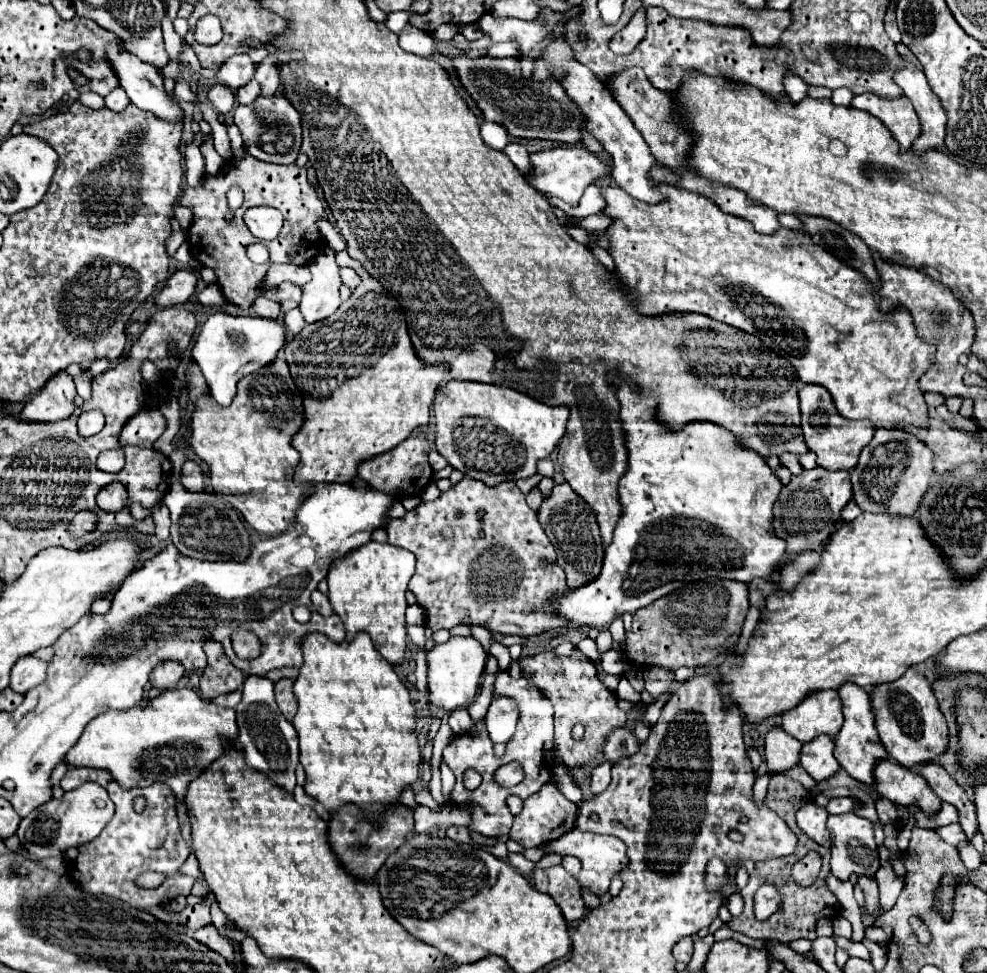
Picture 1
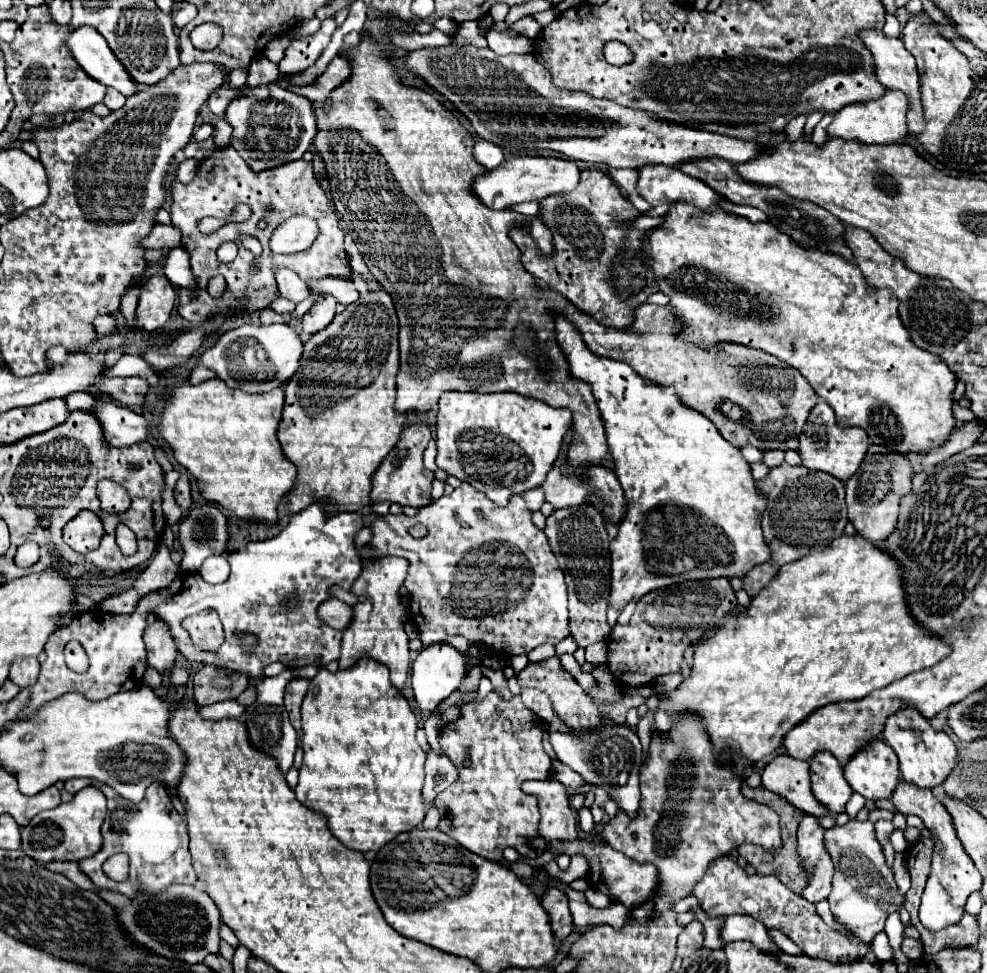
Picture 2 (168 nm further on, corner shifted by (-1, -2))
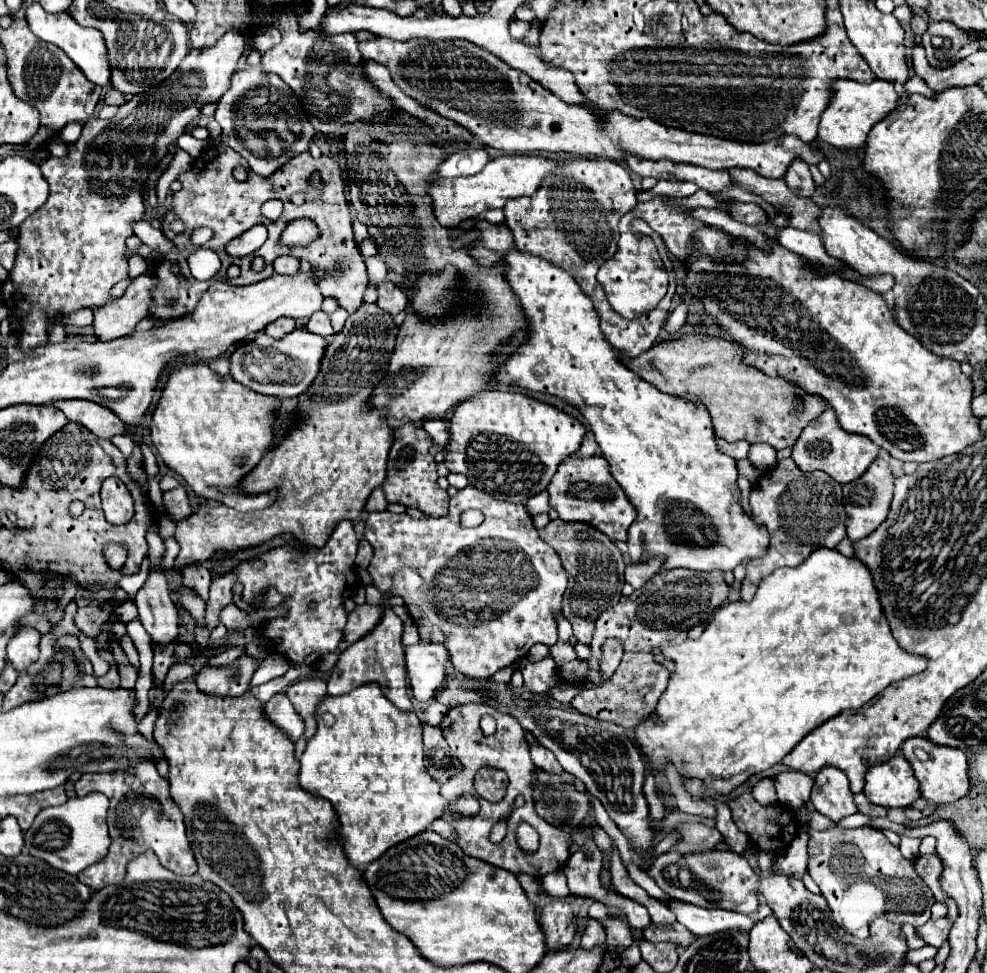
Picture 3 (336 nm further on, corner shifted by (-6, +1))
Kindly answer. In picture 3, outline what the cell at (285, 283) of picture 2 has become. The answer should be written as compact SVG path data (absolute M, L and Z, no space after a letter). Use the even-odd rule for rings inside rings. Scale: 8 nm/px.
M279 256L273 266L277 274L295 274L299 270L299 260L295 256Z

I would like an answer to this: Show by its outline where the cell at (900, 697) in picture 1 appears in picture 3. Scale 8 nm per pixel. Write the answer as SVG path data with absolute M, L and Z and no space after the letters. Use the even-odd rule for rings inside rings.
M911 738L911 740L903 742L901 752L909 760L909 764L913 766L915 778L919 780L923 798L927 802L933 802L937 806L951 804L955 800L965 798L971 792L965 752L961 752L959 748L939 748L937 744L931 744L931 740L927 740L927 738Z

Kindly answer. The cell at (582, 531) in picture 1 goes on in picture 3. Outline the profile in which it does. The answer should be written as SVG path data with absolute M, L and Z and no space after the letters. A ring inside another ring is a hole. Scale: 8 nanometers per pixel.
M553 520L543 530L539 530L539 538L559 554L569 576L561 614L573 624L573 636L579 642L589 644L599 614L605 608L615 606L621 598L621 588L625 584L625 558L611 540L587 524L563 524L561 520Z

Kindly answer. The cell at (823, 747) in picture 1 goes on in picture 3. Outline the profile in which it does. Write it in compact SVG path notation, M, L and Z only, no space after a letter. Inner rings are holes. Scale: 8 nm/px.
M823 768L823 772L815 776L811 804L835 824L845 816L859 812L849 790L849 780L839 772L839 768Z

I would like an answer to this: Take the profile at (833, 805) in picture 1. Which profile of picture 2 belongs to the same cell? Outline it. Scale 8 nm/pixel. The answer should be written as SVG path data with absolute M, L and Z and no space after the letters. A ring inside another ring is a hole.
M788 753L776 755L762 771L762 787L790 799L798 809L816 817L828 817L832 811L814 799L808 781L808 761L790 757Z

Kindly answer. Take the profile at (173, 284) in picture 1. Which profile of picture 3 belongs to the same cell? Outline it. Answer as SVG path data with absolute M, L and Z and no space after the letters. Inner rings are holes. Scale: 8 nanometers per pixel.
M149 272L137 276L121 298L111 300L95 310L95 318L87 334L93 334L101 342L131 334L137 322L149 316L149 290L153 284L155 278Z

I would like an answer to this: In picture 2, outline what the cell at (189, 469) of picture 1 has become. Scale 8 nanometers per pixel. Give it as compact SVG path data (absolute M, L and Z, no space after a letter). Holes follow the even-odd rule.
M182 473L180 479L178 479L178 485L174 489L174 499L176 503L180 505L180 509L190 509L192 505L192 495L190 495L190 481L188 481L188 475Z

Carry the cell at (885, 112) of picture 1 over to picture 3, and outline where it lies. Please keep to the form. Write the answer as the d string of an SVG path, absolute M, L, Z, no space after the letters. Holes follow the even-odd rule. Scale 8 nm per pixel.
M837 80L831 86L831 100L821 114L819 122L819 140L835 148L859 148L867 140L867 132L877 124L885 114L897 108L899 94L893 84L887 80L873 80L869 84L859 84L853 80Z

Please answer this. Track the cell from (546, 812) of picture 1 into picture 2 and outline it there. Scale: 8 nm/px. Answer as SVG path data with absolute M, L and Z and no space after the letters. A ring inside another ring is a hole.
M546 779L524 783L522 789L524 793L534 793L534 797L538 799L538 811L542 815L538 835L544 841L550 843L578 837L578 819L568 803L568 793L562 783L558 783L556 779Z

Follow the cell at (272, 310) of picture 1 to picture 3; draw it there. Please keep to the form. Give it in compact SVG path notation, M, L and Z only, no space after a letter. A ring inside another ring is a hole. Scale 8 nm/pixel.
M279 318L279 320L275 320L273 324L269 324L269 326L265 328L265 334L271 336L271 338L283 338L285 334L293 332L295 326L297 326L295 320L291 320L291 318Z

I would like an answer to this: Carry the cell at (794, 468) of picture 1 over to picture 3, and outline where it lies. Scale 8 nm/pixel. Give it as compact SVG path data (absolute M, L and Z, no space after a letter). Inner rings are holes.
M751 444L751 450L749 450L749 462L757 468L757 470L761 470L761 472L765 472L765 470L769 470L771 466L775 466L777 464L777 458L775 458L775 450L771 448L771 446L767 446L767 444Z

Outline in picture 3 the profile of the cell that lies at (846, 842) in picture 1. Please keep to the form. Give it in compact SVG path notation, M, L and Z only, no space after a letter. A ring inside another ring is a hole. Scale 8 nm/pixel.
M853 828L853 830L809 830L809 874L815 880L815 884L821 888L821 894L827 898L827 904L835 916L835 922L849 934L857 938L869 936L869 922L877 916L907 916L911 926L919 928L931 918L931 906L935 904L933 892L927 888L927 884L921 880L921 876L915 872L913 862L903 858L901 850L893 846L879 830L873 828Z

